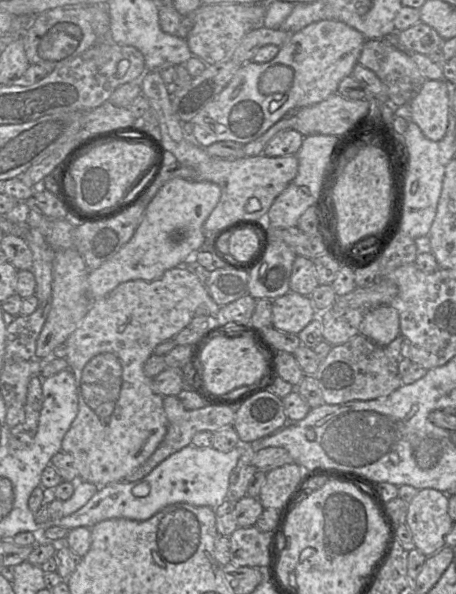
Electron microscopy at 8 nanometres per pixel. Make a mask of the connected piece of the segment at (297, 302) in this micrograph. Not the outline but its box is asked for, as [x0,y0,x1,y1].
[272,291,319,334]

